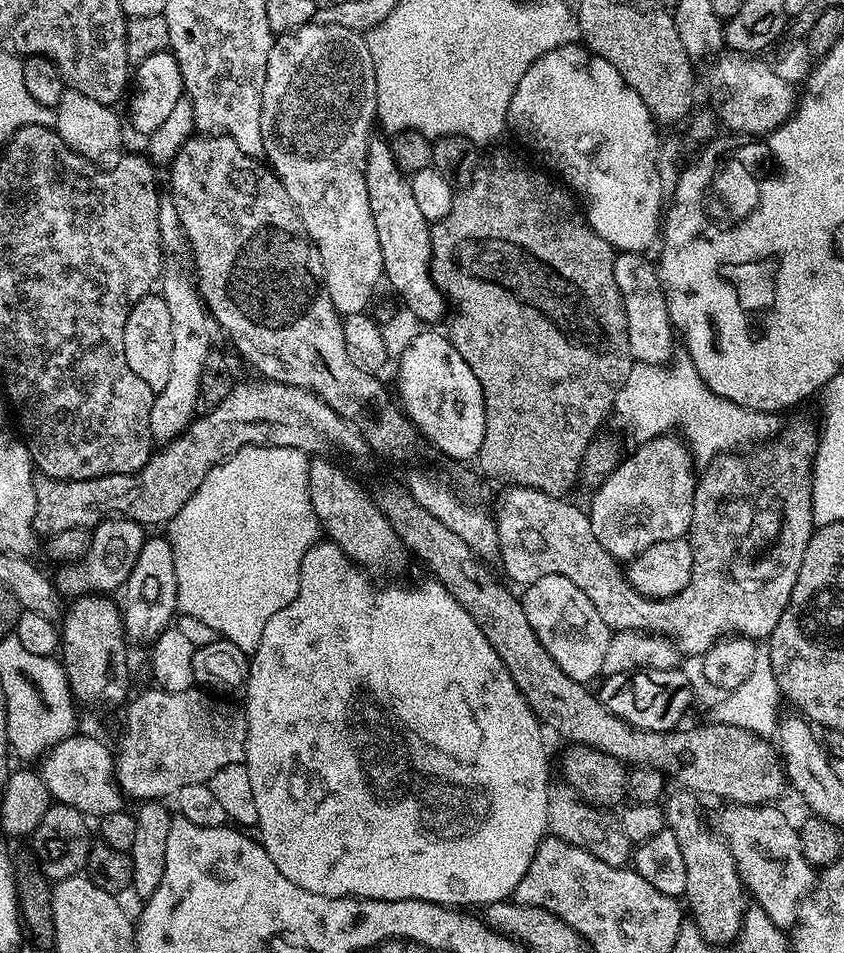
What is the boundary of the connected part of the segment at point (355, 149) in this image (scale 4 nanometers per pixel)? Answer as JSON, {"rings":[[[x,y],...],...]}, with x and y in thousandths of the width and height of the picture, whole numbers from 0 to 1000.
{"rings":[[[360,25],[346,34],[331,35],[323,41],[320,52],[320,65],[315,65],[315,90],[310,90],[310,149],[313,150],[313,164],[327,186],[339,195],[339,204],[344,204],[344,212],[348,212],[352,225],[358,229],[358,237],[365,242],[374,256],[377,267],[382,271],[384,280],[384,295],[386,304],[391,308],[391,317],[396,317],[396,325],[403,327],[404,333],[424,329],[432,326],[441,315],[441,305],[445,297],[451,297],[455,288],[453,275],[453,258],[448,258],[448,241],[443,241],[443,225],[438,225],[438,207],[434,204],[434,162],[436,151],[443,146],[441,130],[447,129],[445,124],[445,75],[443,61],[438,61],[438,48],[428,35],[410,31],[410,27],[395,25]]]}

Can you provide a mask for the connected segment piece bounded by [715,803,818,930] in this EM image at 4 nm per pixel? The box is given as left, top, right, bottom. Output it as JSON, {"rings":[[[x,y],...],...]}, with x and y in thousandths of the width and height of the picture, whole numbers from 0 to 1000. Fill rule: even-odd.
{"rings":[[[859,843],[858,848],[848,856],[847,868],[852,876],[857,877],[863,886],[865,896],[870,898],[872,912],[877,918],[877,924],[882,927],[882,935],[893,943],[895,952],[904,955],[908,963],[917,967],[925,976],[937,975],[943,969],[943,960],[948,954],[948,948],[963,935],[969,918],[968,912],[950,896],[948,888],[948,874],[942,864],[934,861],[934,856],[927,849],[915,844],[865,844]]]}

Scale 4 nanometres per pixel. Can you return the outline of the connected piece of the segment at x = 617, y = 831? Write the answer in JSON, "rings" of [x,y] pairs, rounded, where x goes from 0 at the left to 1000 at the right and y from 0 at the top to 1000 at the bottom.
{"rings":[[[654,821],[649,824],[649,845],[647,846],[649,873],[655,877],[675,884],[682,890],[704,896],[713,905],[723,909],[741,910],[751,894],[751,887],[735,866],[735,857],[729,851],[707,848],[687,838],[687,834],[673,823]]]}

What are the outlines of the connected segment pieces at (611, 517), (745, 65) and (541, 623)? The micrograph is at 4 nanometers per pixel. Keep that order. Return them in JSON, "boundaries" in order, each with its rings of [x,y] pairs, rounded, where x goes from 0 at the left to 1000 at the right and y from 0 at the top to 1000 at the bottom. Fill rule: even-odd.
{"boundaries":[[[[788,455],[777,458],[773,462],[764,462],[757,467],[755,474],[749,474],[744,480],[736,482],[731,486],[730,492],[716,503],[710,512],[700,517],[701,530],[695,530],[694,536],[699,544],[699,552],[704,556],[704,565],[709,565],[709,569],[713,569],[713,577],[718,577],[732,590],[748,590],[754,587],[756,581],[761,581],[761,577],[765,577],[770,573],[775,573],[780,569],[789,569],[790,567],[803,567],[814,563],[815,553],[818,552],[818,544],[822,544],[822,514],[825,513],[825,505],[827,503],[826,492],[822,490],[822,484],[819,473],[809,461],[801,455]]],[[[882,57],[858,58],[850,58],[842,64],[844,72],[839,76],[839,92],[844,95],[844,105],[853,109],[852,129],[857,133],[859,130],[867,141],[880,141],[886,145],[909,144],[911,139],[930,130],[942,118],[944,93],[927,86],[918,70],[911,64],[909,67],[905,61],[887,61]]],[[[661,602],[637,607],[637,611],[620,618],[618,629],[623,650],[628,657],[633,657],[637,674],[647,678],[647,686],[652,686],[652,690],[656,690],[675,711],[686,718],[697,718],[714,706],[718,660],[713,647],[709,640],[704,640],[704,632],[699,632],[699,627],[694,627],[675,607]]]]}

